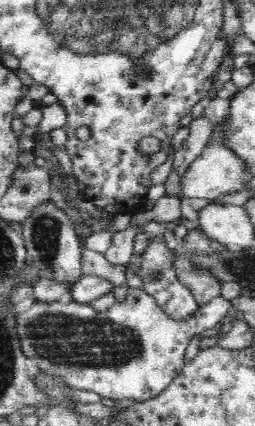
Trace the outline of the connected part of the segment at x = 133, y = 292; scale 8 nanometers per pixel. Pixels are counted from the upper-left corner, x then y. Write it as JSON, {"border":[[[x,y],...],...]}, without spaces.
{"border":[[[129,288],[123,302],[115,301],[111,308],[97,313],[90,304],[75,300],[56,300],[53,304],[33,302],[25,311],[18,312],[18,334],[23,353],[37,366],[65,379],[76,390],[92,390],[105,402],[141,402],[158,394],[178,375],[185,364],[185,352],[193,336],[214,329],[228,314],[231,301],[221,295],[198,305],[197,312],[189,318],[175,319],[168,309],[159,306],[152,294],[141,288]]]}

